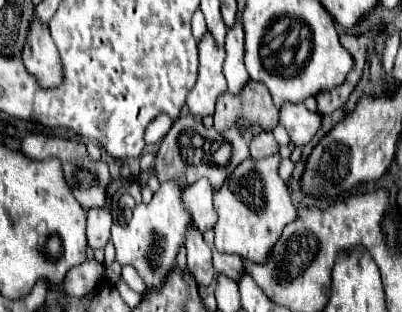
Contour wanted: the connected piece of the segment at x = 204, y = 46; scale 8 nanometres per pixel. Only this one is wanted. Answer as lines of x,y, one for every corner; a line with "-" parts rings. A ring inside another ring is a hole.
206,32
202,36
202,40
198,42
198,50
200,50
198,82
188,94
186,106
196,118
204,118
204,116
214,116
218,96
228,90
226,78
222,72
226,52
222,46
216,44
216,40
212,38
212,32

